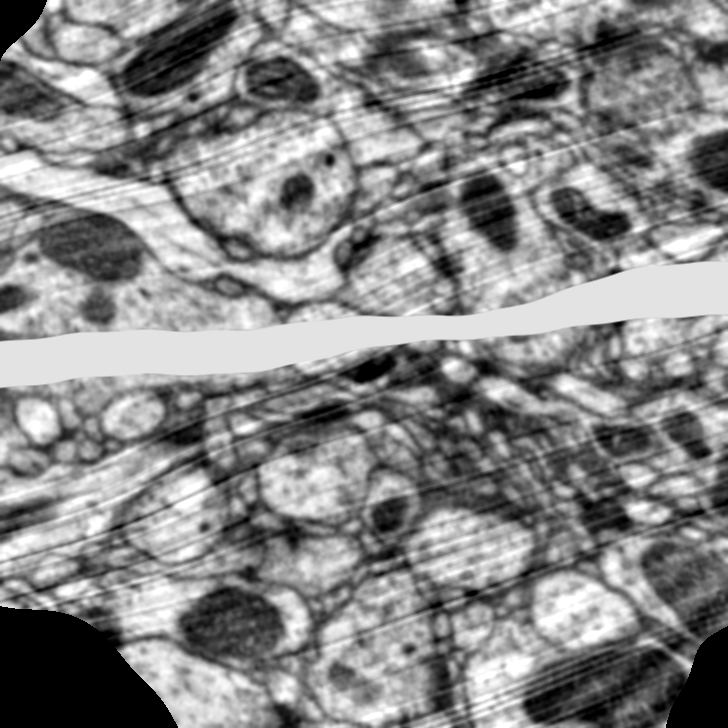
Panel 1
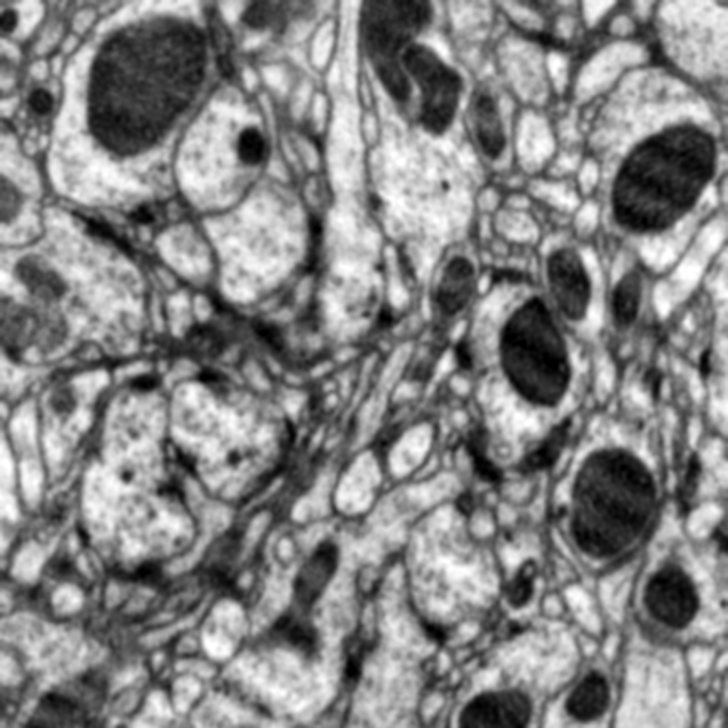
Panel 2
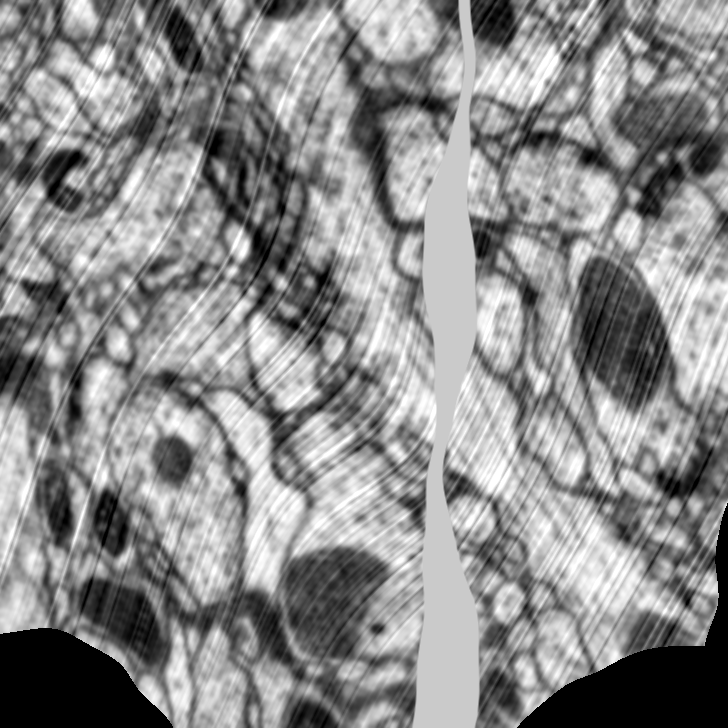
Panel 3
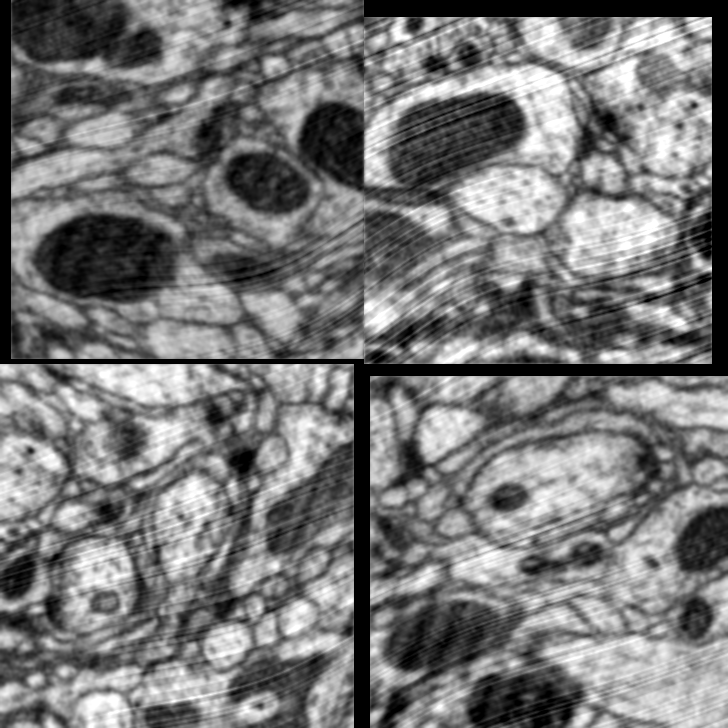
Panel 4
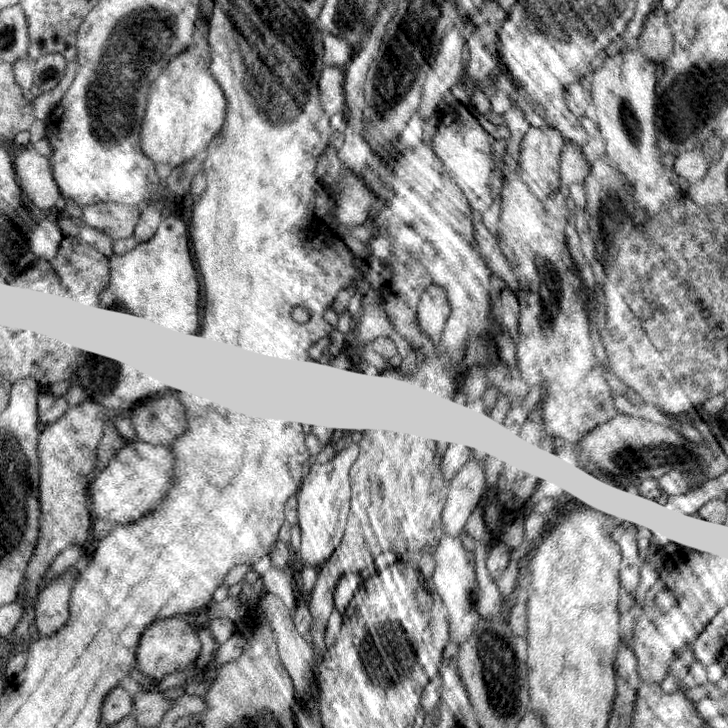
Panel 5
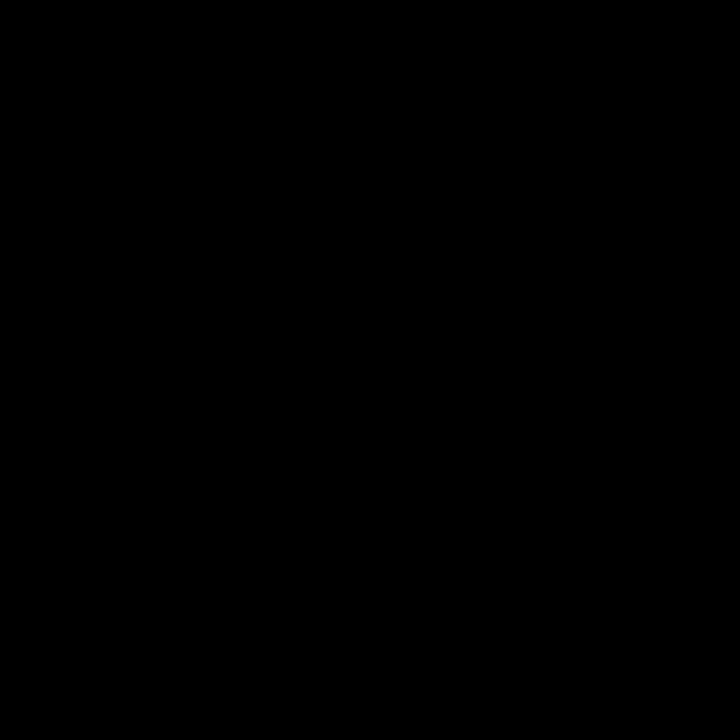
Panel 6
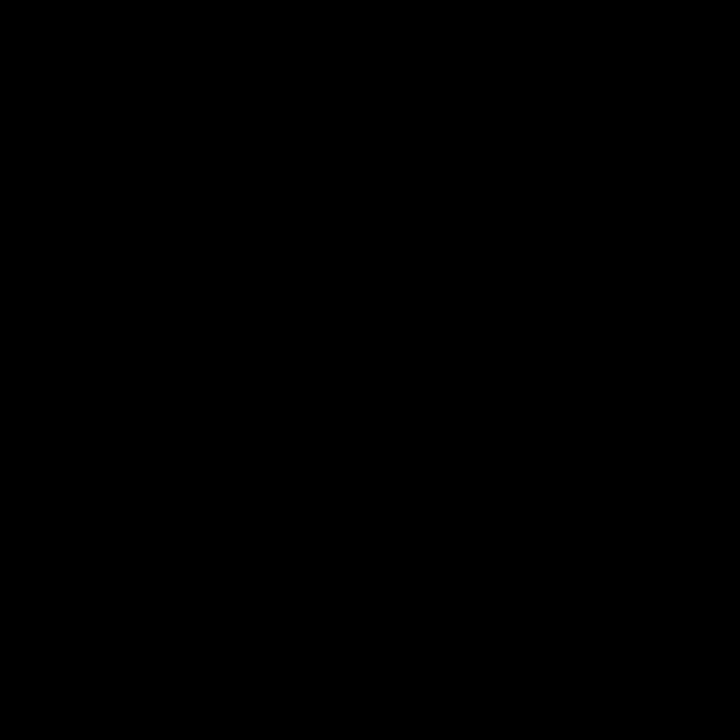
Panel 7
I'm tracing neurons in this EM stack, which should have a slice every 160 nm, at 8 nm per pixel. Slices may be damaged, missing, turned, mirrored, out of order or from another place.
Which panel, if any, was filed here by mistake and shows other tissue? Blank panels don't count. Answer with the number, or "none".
none

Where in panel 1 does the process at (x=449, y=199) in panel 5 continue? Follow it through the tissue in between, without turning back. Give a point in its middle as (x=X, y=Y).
(x=499, y=249)

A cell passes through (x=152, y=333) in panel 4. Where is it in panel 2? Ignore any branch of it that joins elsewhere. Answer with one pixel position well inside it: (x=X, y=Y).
(x=669, y=295)

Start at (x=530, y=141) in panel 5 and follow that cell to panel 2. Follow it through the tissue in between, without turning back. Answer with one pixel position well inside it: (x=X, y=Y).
(x=563, y=195)

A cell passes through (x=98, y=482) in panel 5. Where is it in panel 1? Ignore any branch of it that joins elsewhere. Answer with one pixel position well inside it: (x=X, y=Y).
(x=320, y=473)

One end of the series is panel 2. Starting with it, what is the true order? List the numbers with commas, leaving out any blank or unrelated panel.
2, 4, 1, 3, 5

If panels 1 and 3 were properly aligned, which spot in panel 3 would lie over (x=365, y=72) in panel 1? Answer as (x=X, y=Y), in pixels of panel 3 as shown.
(x=53, y=443)

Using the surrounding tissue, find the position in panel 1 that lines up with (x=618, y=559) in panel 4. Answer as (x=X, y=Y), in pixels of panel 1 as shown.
(x=248, y=69)

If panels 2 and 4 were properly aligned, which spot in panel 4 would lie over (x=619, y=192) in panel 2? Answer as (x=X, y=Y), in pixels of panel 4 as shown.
(x=153, y=223)

